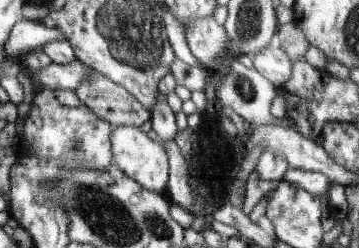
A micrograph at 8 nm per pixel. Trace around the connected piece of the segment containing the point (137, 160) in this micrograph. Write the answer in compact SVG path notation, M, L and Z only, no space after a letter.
M114 125L111 131L111 145L114 152L113 163L123 170L126 177L133 178L145 190L167 196L169 164L166 149L161 141L153 141L135 125Z

